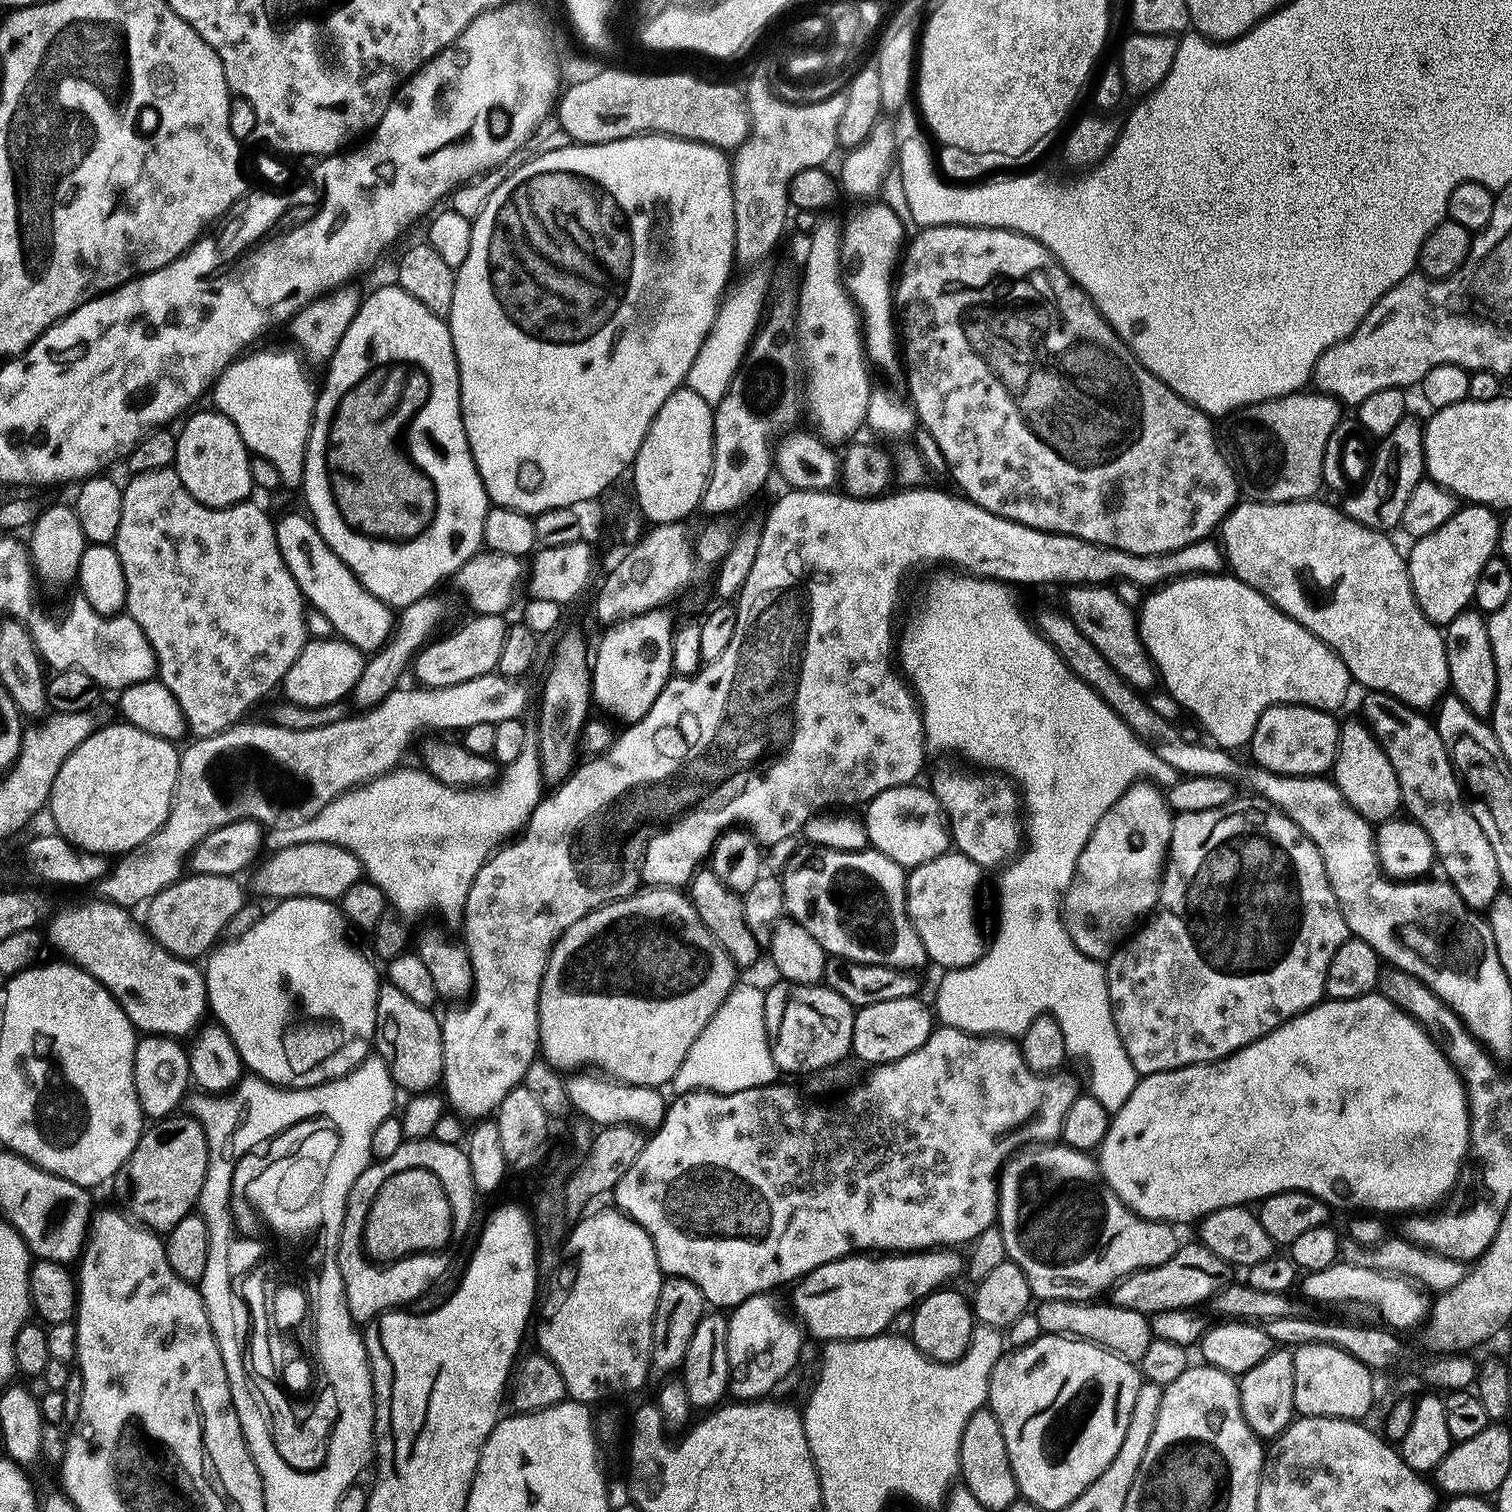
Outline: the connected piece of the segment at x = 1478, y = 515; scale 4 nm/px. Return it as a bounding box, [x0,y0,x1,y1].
[1406,506,1501,626]

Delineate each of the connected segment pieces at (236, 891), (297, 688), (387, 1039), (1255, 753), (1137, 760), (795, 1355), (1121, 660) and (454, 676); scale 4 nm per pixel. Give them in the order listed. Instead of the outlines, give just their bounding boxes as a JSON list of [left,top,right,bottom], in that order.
[[147,875,246,962],[282,638,365,708],[375,983,444,1094],[1250,704,1341,778],[898,574,1182,1114],[728,1294,806,1402],[1066,586,1158,690],[414,616,510,690]]

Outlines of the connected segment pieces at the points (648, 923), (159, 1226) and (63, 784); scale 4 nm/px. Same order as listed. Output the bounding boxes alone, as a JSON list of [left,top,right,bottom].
[[540,888,738,1089],[114,1114,210,1234],[50,722,181,858]]

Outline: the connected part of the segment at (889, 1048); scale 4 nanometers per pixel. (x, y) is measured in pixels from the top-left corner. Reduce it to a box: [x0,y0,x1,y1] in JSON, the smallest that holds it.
[852,996,934,1066]

